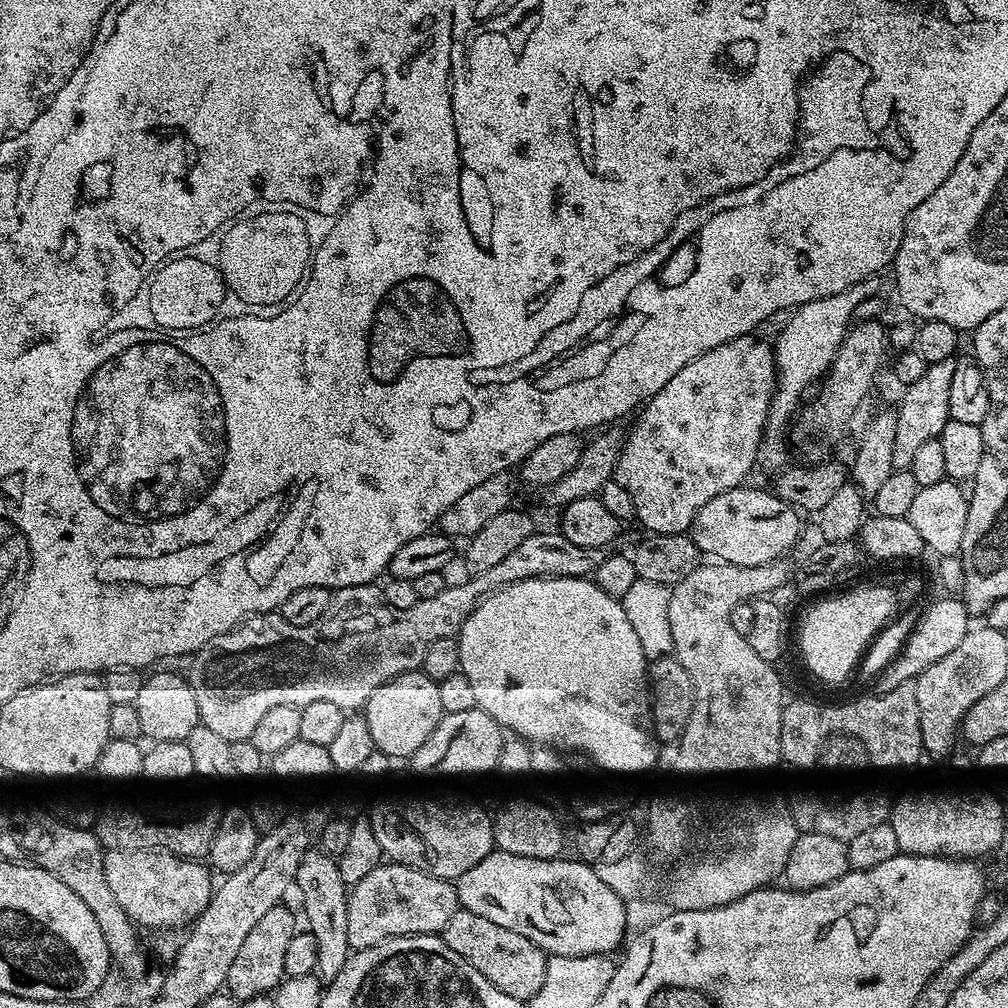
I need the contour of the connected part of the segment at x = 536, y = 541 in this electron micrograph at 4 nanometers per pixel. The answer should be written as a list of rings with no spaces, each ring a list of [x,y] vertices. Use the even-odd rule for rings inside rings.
[[[537,530],[530,534],[530,538],[526,538],[521,544],[510,553],[507,558],[502,558],[502,562],[498,562],[490,570],[485,572],[475,573],[465,584],[456,584],[446,586],[442,590],[442,594],[437,594],[435,598],[426,598],[425,600],[417,600],[414,606],[410,606],[410,610],[398,610],[394,606],[385,604],[379,599],[376,600],[372,596],[360,596],[356,600],[356,613],[352,613],[352,608],[346,601],[337,599],[326,610],[326,614],[322,614],[322,618],[318,618],[318,622],[310,622],[310,626],[290,626],[290,622],[282,619],[277,619],[276,624],[268,624],[265,628],[244,628],[248,626],[240,626],[230,632],[224,632],[220,636],[215,636],[214,639],[207,644],[206,647],[195,653],[193,658],[193,669],[190,670],[186,677],[188,685],[194,690],[194,698],[198,701],[198,714],[200,722],[206,726],[210,726],[210,730],[215,730],[221,738],[226,738],[228,741],[234,740],[251,740],[254,726],[258,726],[258,722],[265,716],[274,706],[298,706],[300,709],[305,708],[310,702],[334,702],[338,706],[342,706],[345,710],[360,710],[363,709],[364,703],[370,698],[370,694],[374,694],[374,690],[378,690],[378,686],[382,686],[386,682],[390,682],[395,676],[400,676],[403,672],[414,672],[421,667],[423,658],[426,657],[426,650],[438,638],[446,638],[447,636],[455,637],[459,633],[460,627],[463,626],[464,620],[478,605],[480,601],[488,595],[489,592],[496,592],[499,588],[510,586],[514,582],[522,582],[523,580],[533,580],[539,576],[551,578],[553,576],[579,576],[588,578],[595,573],[596,567],[604,561],[606,552],[602,548],[591,548],[590,546],[578,546],[574,542],[570,542],[570,538],[566,538],[558,530],[552,532],[543,532]]]

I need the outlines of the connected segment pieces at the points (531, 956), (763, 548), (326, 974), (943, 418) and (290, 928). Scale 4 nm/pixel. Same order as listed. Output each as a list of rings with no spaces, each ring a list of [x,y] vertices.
[[[460,908],[446,922],[442,933],[446,946],[454,950],[454,954],[462,954],[482,978],[487,978],[502,990],[502,994],[510,994],[510,998],[518,998],[525,1002],[532,1000],[538,990],[542,990],[542,982],[546,982],[546,966],[549,955],[543,952],[530,938],[522,938],[522,934],[514,934],[514,930],[505,930],[490,922],[490,918],[482,918],[470,910]]]
[[[748,487],[726,490],[718,494],[718,498],[710,498],[710,502],[698,510],[690,535],[705,557],[753,568],[777,563],[799,542],[801,513],[775,491]]]
[[[309,850],[298,866],[294,888],[295,891],[300,891],[300,900],[304,903],[304,916],[308,919],[307,931],[312,932],[314,942],[318,942],[315,975],[320,977],[321,985],[330,985],[334,982],[334,978],[338,978],[342,966],[346,966],[350,955],[346,938],[348,892],[342,882],[342,874],[338,870],[336,860],[326,852]]]
[[[943,360],[928,365],[926,374],[918,382],[907,385],[900,396],[900,404],[895,405],[898,427],[894,437],[894,466],[911,468],[914,454],[925,442],[935,440],[942,434],[942,426],[950,419],[950,382],[954,379],[956,360]]]
[[[283,903],[275,904],[267,914],[246,934],[246,942],[238,950],[234,962],[230,966],[230,974],[226,985],[233,1000],[243,1002],[253,1000],[259,996],[275,993],[276,987],[284,979],[286,966],[286,949],[290,938],[298,931],[296,916],[290,909],[284,908]]]

